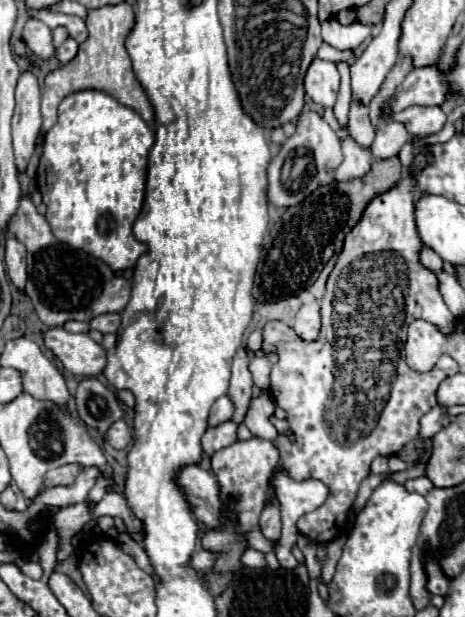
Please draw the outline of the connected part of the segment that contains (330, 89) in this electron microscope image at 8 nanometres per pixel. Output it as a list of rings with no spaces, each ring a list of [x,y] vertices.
[[[316,57],[304,77],[306,95],[322,107],[334,107],[338,97],[338,87],[340,87],[340,73],[336,65]]]

